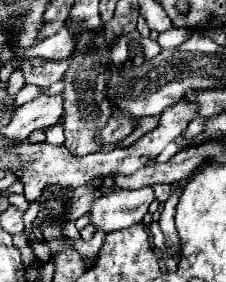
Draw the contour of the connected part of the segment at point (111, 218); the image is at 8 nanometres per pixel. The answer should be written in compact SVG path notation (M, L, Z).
M150 186L140 190L118 188L94 200L88 212L88 218L96 230L102 230L102 232L120 230L130 224L138 224L148 212L148 206L152 200L154 200L154 192Z

